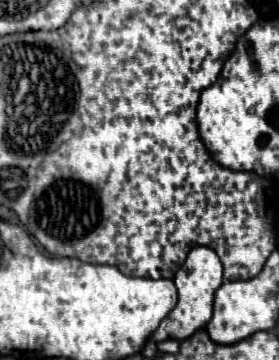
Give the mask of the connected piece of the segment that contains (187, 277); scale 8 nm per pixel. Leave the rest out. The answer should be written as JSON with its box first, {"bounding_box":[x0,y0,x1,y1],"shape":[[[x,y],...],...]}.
{"bounding_box":[153,247,223,341],"shape":[[[193,247],[187,255],[187,261],[181,265],[181,269],[175,273],[175,287],[179,291],[179,303],[177,307],[163,319],[163,323],[153,333],[155,341],[165,339],[177,339],[183,341],[191,337],[197,329],[203,329],[211,315],[213,315],[213,295],[223,283],[223,265],[217,257],[217,253],[209,247]]]}

